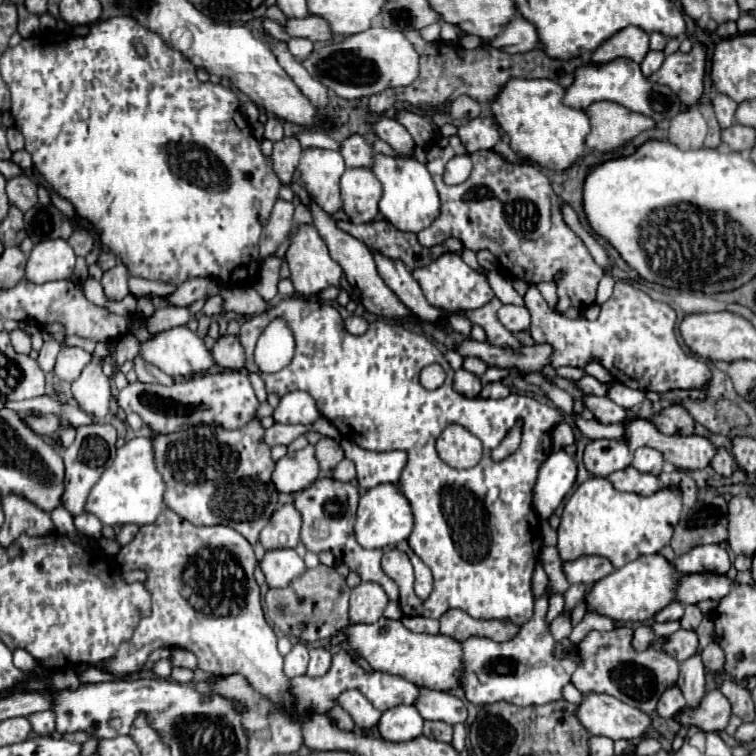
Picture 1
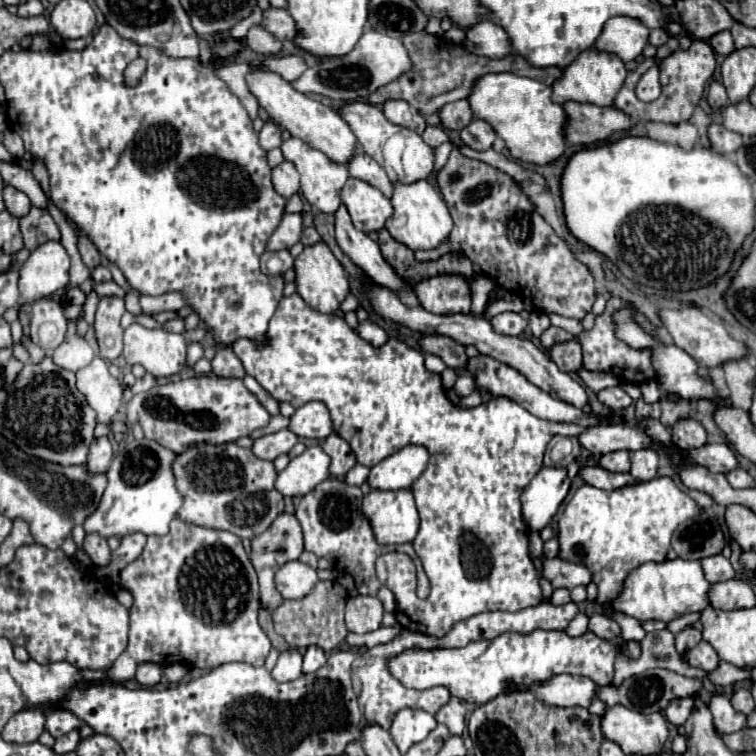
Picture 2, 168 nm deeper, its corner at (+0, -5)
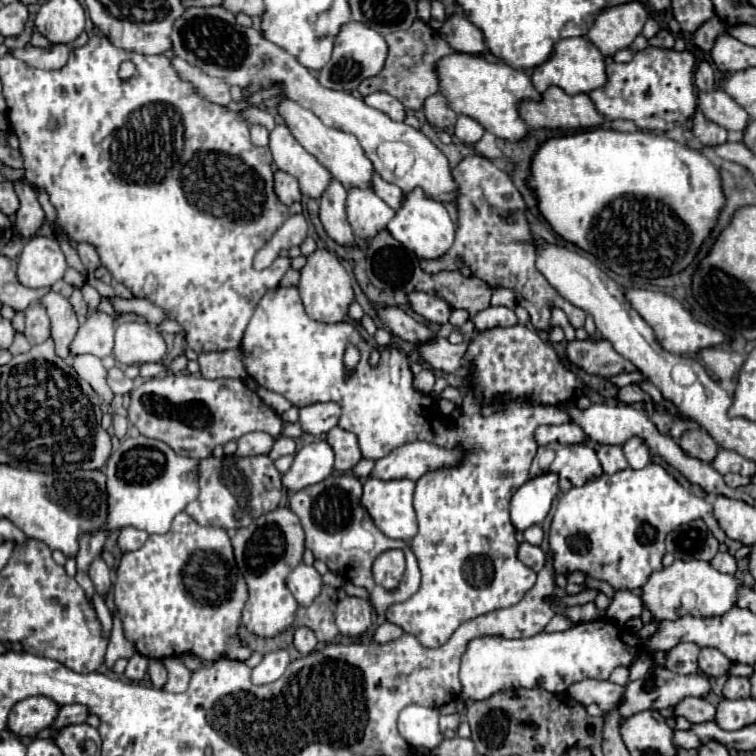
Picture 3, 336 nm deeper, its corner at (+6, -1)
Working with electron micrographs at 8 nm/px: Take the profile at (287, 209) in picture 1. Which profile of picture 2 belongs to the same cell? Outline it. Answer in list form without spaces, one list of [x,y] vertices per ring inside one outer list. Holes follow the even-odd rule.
[[[285,213],[281,223],[277,225],[277,229],[273,231],[273,235],[267,241],[267,251],[281,251],[281,249],[289,249],[293,247],[303,231],[303,221],[299,213]]]

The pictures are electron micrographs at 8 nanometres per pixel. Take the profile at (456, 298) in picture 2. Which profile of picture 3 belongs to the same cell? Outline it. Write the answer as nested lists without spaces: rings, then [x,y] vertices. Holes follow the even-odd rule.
[[[415,291],[415,293],[409,293],[407,299],[409,299],[411,309],[413,309],[417,315],[425,317],[427,321],[431,321],[431,323],[435,323],[435,325],[447,323],[449,315],[451,315],[451,307],[449,307],[443,299],[439,299],[439,297],[433,297],[433,295]]]

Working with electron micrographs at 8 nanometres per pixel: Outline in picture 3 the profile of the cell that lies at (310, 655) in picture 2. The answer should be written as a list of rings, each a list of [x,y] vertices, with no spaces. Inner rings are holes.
[[[297,627],[295,629],[295,647],[301,651],[301,655],[309,655],[317,645],[315,633],[309,627]]]

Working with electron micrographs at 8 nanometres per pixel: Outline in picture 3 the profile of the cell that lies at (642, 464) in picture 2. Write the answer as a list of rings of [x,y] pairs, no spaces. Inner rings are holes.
[[[641,437],[627,439],[623,443],[623,453],[625,453],[625,457],[627,457],[627,461],[629,461],[629,465],[633,469],[641,469],[641,467],[645,467],[651,461],[649,447],[647,447],[647,443]]]

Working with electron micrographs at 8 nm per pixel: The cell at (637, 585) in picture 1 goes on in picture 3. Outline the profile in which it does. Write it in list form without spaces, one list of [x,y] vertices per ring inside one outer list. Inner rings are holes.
[[[675,561],[671,567],[665,567],[663,571],[657,571],[651,575],[649,583],[643,587],[643,605],[653,613],[657,621],[669,619],[675,621],[683,615],[693,615],[693,617],[719,617],[733,609],[737,605],[739,589],[743,583],[735,575],[719,573],[705,561],[689,561],[681,563]]]

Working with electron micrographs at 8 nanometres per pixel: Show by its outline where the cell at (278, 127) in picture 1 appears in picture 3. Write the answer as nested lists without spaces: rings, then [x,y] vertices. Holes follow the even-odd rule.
[[[251,125],[251,141],[259,147],[265,147],[269,143],[269,131],[263,125]]]

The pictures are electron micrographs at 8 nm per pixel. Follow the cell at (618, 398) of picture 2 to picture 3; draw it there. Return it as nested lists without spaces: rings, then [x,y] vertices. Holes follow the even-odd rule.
[[[627,385],[619,391],[619,401],[627,403],[627,405],[633,405],[633,403],[643,403],[647,401],[649,395],[639,387],[639,385]]]

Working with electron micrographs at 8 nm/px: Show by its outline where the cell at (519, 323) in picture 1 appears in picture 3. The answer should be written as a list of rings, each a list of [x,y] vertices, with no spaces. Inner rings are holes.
[[[487,307],[471,317],[477,331],[485,331],[491,327],[513,327],[517,325],[517,315],[509,307]]]

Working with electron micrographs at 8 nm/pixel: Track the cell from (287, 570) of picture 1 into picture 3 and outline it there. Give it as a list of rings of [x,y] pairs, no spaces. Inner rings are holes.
[[[301,563],[289,575],[287,587],[291,589],[293,597],[297,599],[297,603],[301,607],[309,607],[313,603],[313,599],[321,593],[323,581],[321,581],[321,575],[317,573],[315,567],[309,567],[309,565]]]

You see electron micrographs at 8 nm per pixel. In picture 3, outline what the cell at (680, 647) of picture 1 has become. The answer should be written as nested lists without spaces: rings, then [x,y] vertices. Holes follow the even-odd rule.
[[[701,649],[699,653],[699,669],[701,673],[709,675],[709,677],[721,677],[727,675],[731,669],[733,661],[727,659],[719,649]]]

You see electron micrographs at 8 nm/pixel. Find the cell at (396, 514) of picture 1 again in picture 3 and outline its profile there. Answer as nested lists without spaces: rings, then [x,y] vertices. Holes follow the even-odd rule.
[[[369,477],[365,481],[365,485],[363,485],[361,503],[369,511],[371,519],[375,521],[375,525],[387,537],[411,541],[413,535],[417,533],[417,519],[415,519],[415,511],[413,511],[413,491],[415,491],[415,483],[411,479],[389,479],[389,481],[383,481],[383,479]]]

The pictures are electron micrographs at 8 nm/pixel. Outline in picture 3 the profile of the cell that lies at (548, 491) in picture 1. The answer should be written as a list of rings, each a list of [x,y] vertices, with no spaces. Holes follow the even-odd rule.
[[[543,473],[535,479],[529,479],[511,499],[511,523],[515,529],[525,531],[531,525],[541,523],[559,493],[559,477],[555,473]]]

